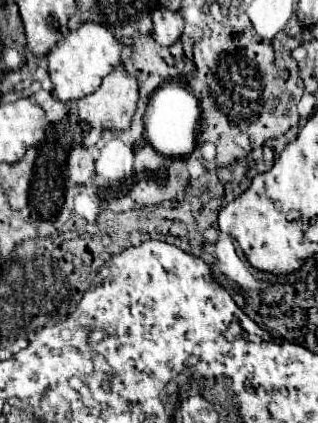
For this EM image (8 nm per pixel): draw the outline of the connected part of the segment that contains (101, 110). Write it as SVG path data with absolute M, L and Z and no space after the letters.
M119 64L93 94L77 100L79 118L95 128L129 128L131 118L135 114L137 98L139 98L139 80L133 74L129 74L123 68L123 64Z

